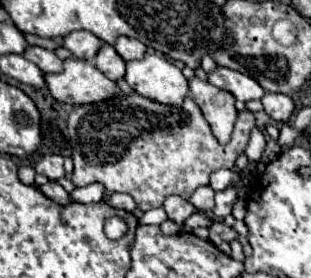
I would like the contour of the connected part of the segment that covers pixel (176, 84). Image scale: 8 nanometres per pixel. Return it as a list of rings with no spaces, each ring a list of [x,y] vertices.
[[[145,54],[141,60],[127,62],[125,82],[137,94],[169,106],[181,106],[189,92],[183,72],[173,62],[155,54]]]

